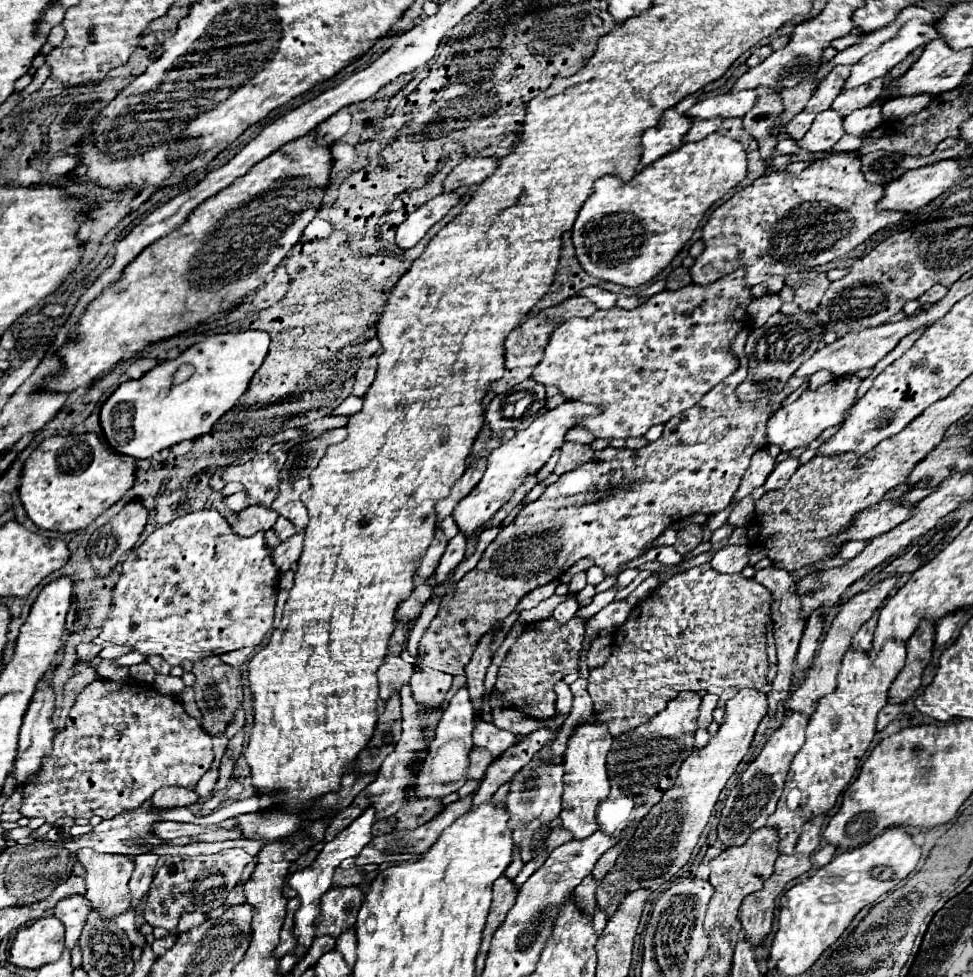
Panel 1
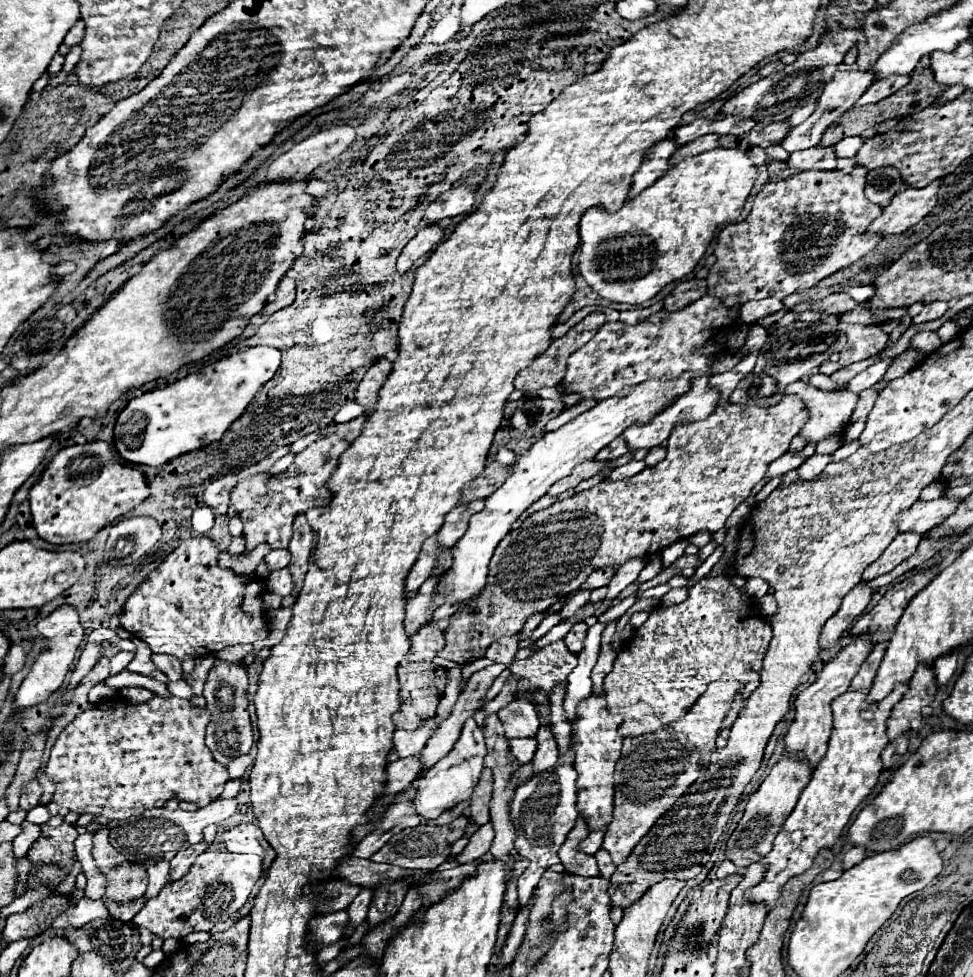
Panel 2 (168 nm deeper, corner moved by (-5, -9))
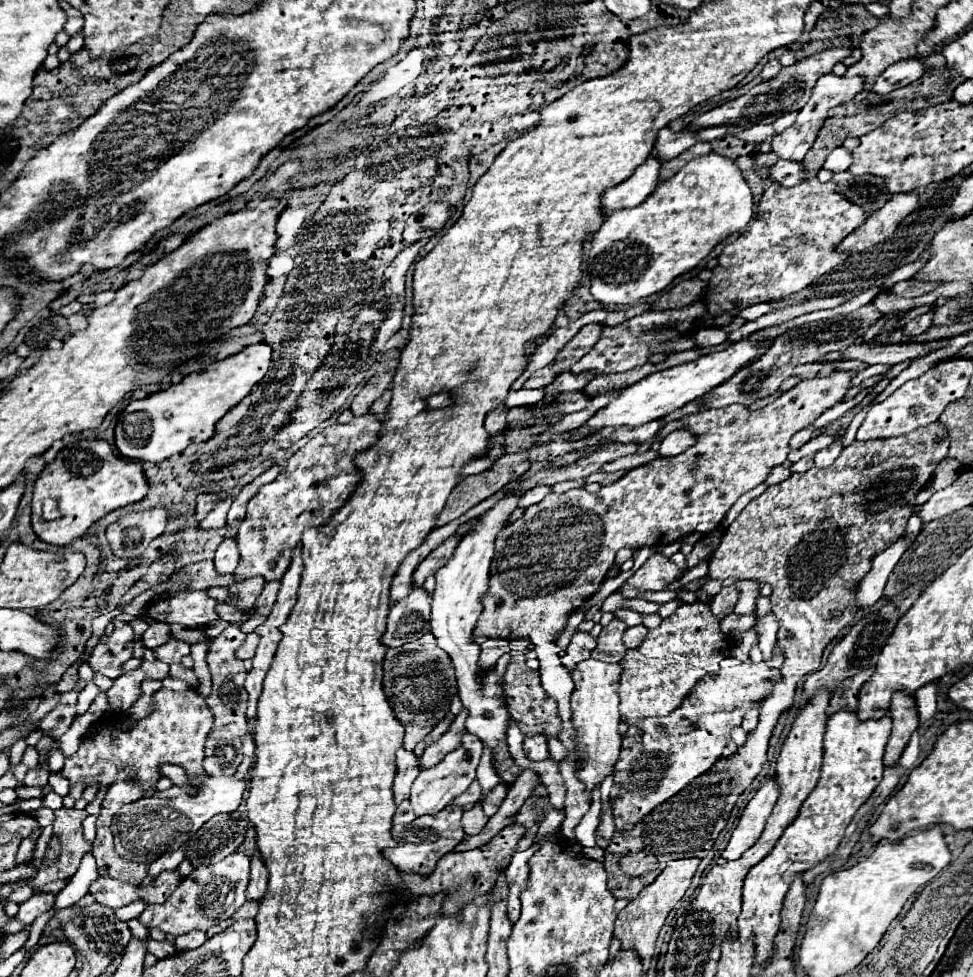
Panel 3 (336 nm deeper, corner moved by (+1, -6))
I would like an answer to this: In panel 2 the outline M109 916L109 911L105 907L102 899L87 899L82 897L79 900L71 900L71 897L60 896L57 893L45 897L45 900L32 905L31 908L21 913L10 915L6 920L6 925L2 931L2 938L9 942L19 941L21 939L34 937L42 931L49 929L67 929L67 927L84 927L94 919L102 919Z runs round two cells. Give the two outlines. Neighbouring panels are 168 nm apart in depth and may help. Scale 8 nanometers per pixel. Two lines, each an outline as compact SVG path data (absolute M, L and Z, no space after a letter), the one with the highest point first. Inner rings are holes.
M57 893L32 905L21 913L10 915L2 931L2 938L9 942L34 937L48 928L53 920L70 906L71 897Z
M82 897L79 900L71 900L68 909L63 911L61 915L57 916L49 929L67 929L67 927L84 927L87 923L91 923L94 919L102 919L109 916L109 911L105 907L102 899L87 899Z

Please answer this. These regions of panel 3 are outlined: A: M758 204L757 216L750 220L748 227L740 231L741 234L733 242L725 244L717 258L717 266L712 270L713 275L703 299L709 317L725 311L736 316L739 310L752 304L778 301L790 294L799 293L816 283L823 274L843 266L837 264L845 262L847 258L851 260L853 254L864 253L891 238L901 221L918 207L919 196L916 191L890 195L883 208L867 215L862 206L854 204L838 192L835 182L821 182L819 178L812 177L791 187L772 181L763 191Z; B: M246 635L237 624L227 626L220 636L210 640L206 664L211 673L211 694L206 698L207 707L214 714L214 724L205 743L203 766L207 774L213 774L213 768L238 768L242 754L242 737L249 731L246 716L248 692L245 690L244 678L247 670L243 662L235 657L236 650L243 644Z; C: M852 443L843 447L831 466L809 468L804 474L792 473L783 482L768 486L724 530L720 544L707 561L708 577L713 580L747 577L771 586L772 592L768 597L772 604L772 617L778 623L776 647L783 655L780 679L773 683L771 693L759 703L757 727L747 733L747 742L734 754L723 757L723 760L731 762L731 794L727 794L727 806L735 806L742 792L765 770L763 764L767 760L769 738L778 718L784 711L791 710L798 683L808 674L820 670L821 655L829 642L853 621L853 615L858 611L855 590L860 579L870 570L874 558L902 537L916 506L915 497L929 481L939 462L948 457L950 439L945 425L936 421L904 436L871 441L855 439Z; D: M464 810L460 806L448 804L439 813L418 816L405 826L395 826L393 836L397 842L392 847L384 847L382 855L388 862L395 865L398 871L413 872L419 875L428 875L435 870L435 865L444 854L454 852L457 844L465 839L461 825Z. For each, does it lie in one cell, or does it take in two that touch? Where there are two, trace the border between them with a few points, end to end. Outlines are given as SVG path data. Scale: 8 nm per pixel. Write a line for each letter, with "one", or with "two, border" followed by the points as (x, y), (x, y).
A: two, border (868, 215), (863, 223), (851, 231), (838, 245), (840, 249), (850, 250), (853, 253)
B: one
C: one
D: one

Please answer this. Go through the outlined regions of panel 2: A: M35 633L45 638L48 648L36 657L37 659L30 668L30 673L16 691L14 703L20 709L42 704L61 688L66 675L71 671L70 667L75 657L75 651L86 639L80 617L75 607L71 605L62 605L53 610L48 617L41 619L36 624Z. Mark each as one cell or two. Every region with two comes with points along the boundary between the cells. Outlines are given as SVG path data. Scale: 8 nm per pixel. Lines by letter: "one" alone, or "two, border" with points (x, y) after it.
A: one

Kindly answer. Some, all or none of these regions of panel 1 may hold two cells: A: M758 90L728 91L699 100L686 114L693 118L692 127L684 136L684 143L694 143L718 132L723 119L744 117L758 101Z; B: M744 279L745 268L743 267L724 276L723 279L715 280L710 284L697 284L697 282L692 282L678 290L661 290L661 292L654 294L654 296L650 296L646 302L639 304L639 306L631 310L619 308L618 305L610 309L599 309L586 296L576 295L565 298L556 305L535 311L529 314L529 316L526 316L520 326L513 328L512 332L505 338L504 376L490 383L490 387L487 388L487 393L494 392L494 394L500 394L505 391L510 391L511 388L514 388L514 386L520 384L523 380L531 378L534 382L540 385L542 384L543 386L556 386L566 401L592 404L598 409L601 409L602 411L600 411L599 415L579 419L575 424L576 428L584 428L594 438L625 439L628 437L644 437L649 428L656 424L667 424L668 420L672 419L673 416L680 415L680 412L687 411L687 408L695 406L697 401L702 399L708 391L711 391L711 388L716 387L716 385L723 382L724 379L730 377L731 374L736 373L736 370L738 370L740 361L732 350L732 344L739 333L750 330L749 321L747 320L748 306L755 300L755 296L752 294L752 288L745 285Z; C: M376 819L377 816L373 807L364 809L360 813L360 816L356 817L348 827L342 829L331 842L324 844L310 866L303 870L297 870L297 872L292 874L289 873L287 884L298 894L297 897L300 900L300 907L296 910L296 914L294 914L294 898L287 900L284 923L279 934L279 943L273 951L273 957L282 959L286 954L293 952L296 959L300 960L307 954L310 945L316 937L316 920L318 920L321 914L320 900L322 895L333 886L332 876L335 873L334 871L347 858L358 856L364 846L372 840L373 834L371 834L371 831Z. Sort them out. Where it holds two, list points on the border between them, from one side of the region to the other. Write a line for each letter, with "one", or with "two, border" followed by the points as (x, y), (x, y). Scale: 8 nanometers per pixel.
A: two, border (693, 119), (715, 118), (718, 116), (722, 119)
B: two, border (598, 309), (589, 316), (573, 316), (551, 332), (542, 357), (530, 369), (531, 377)
C: two, border (294, 914), (291, 930), (295, 939), (293, 951)

